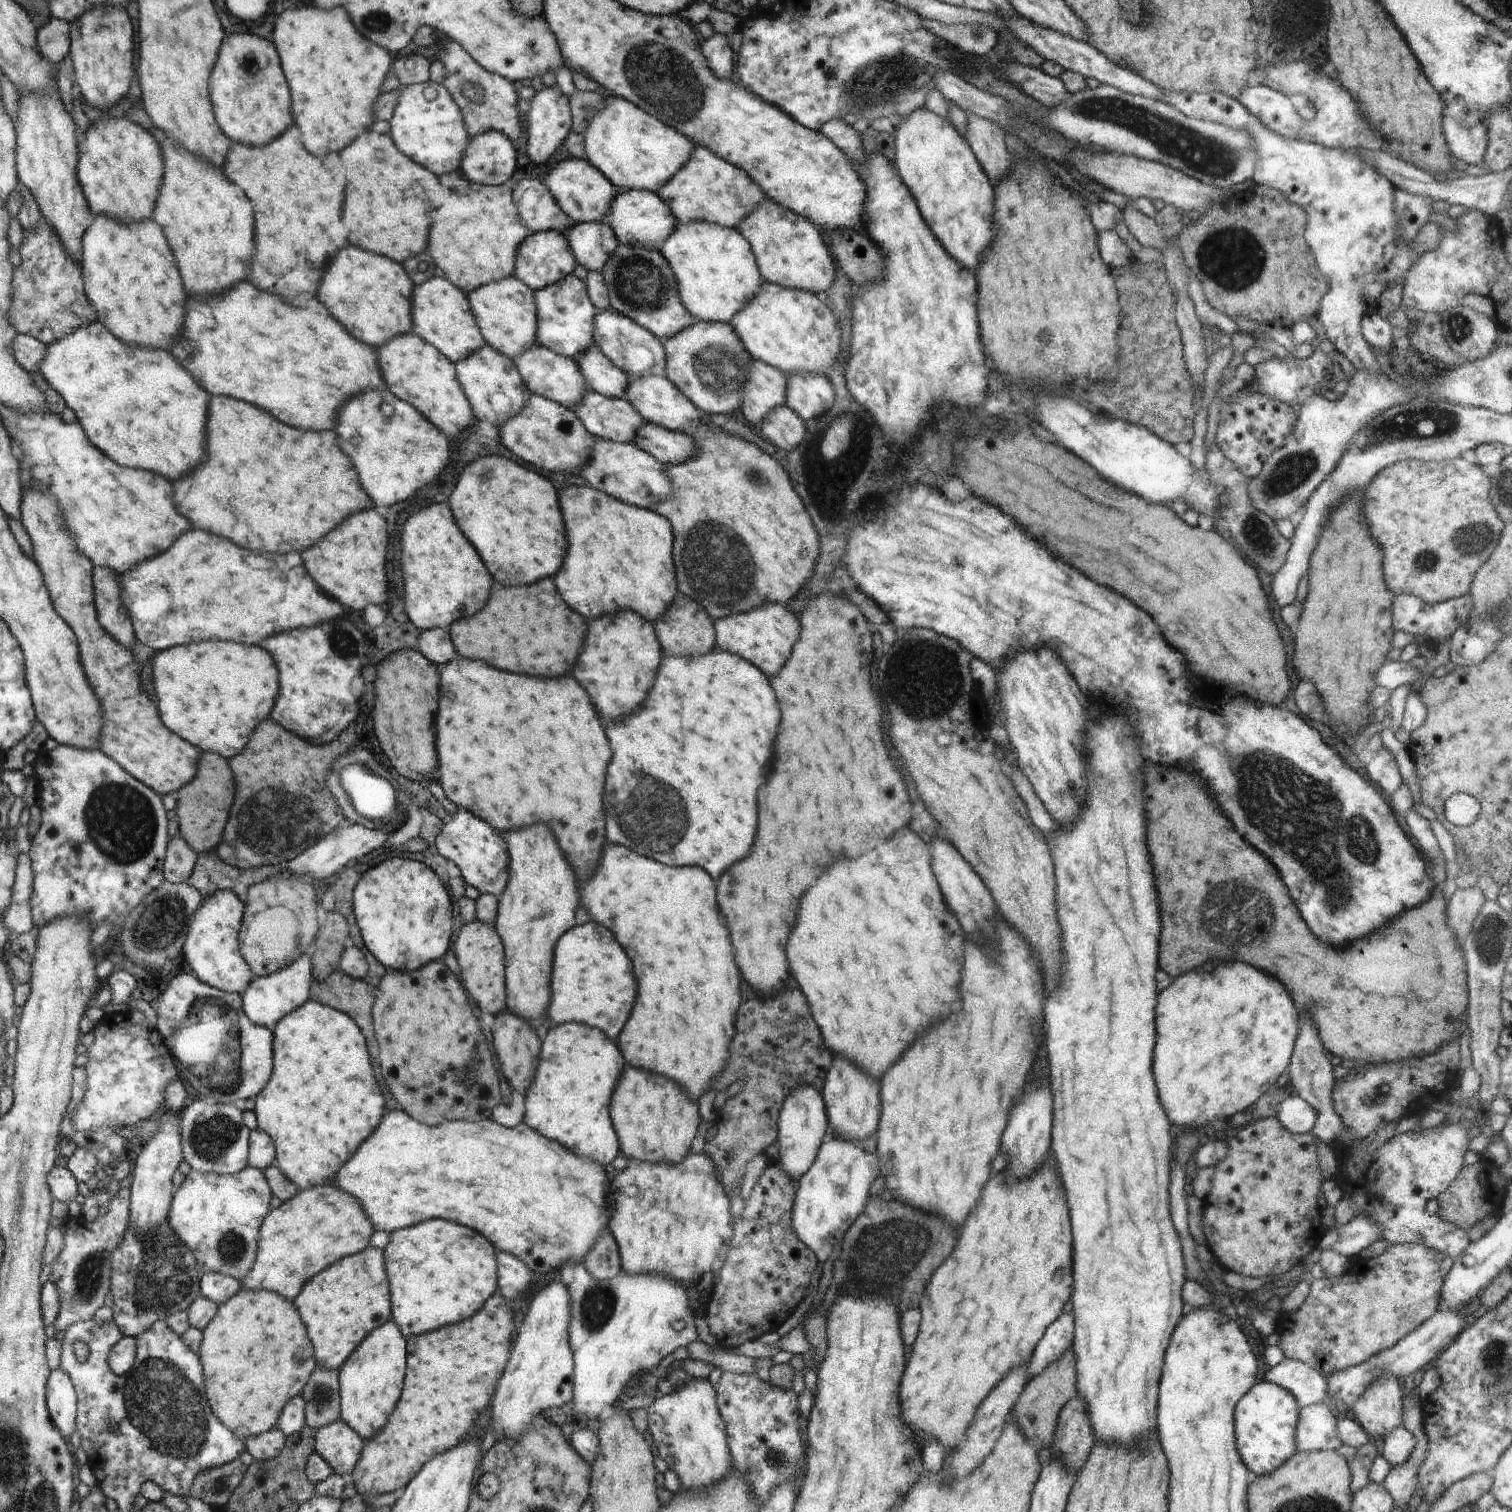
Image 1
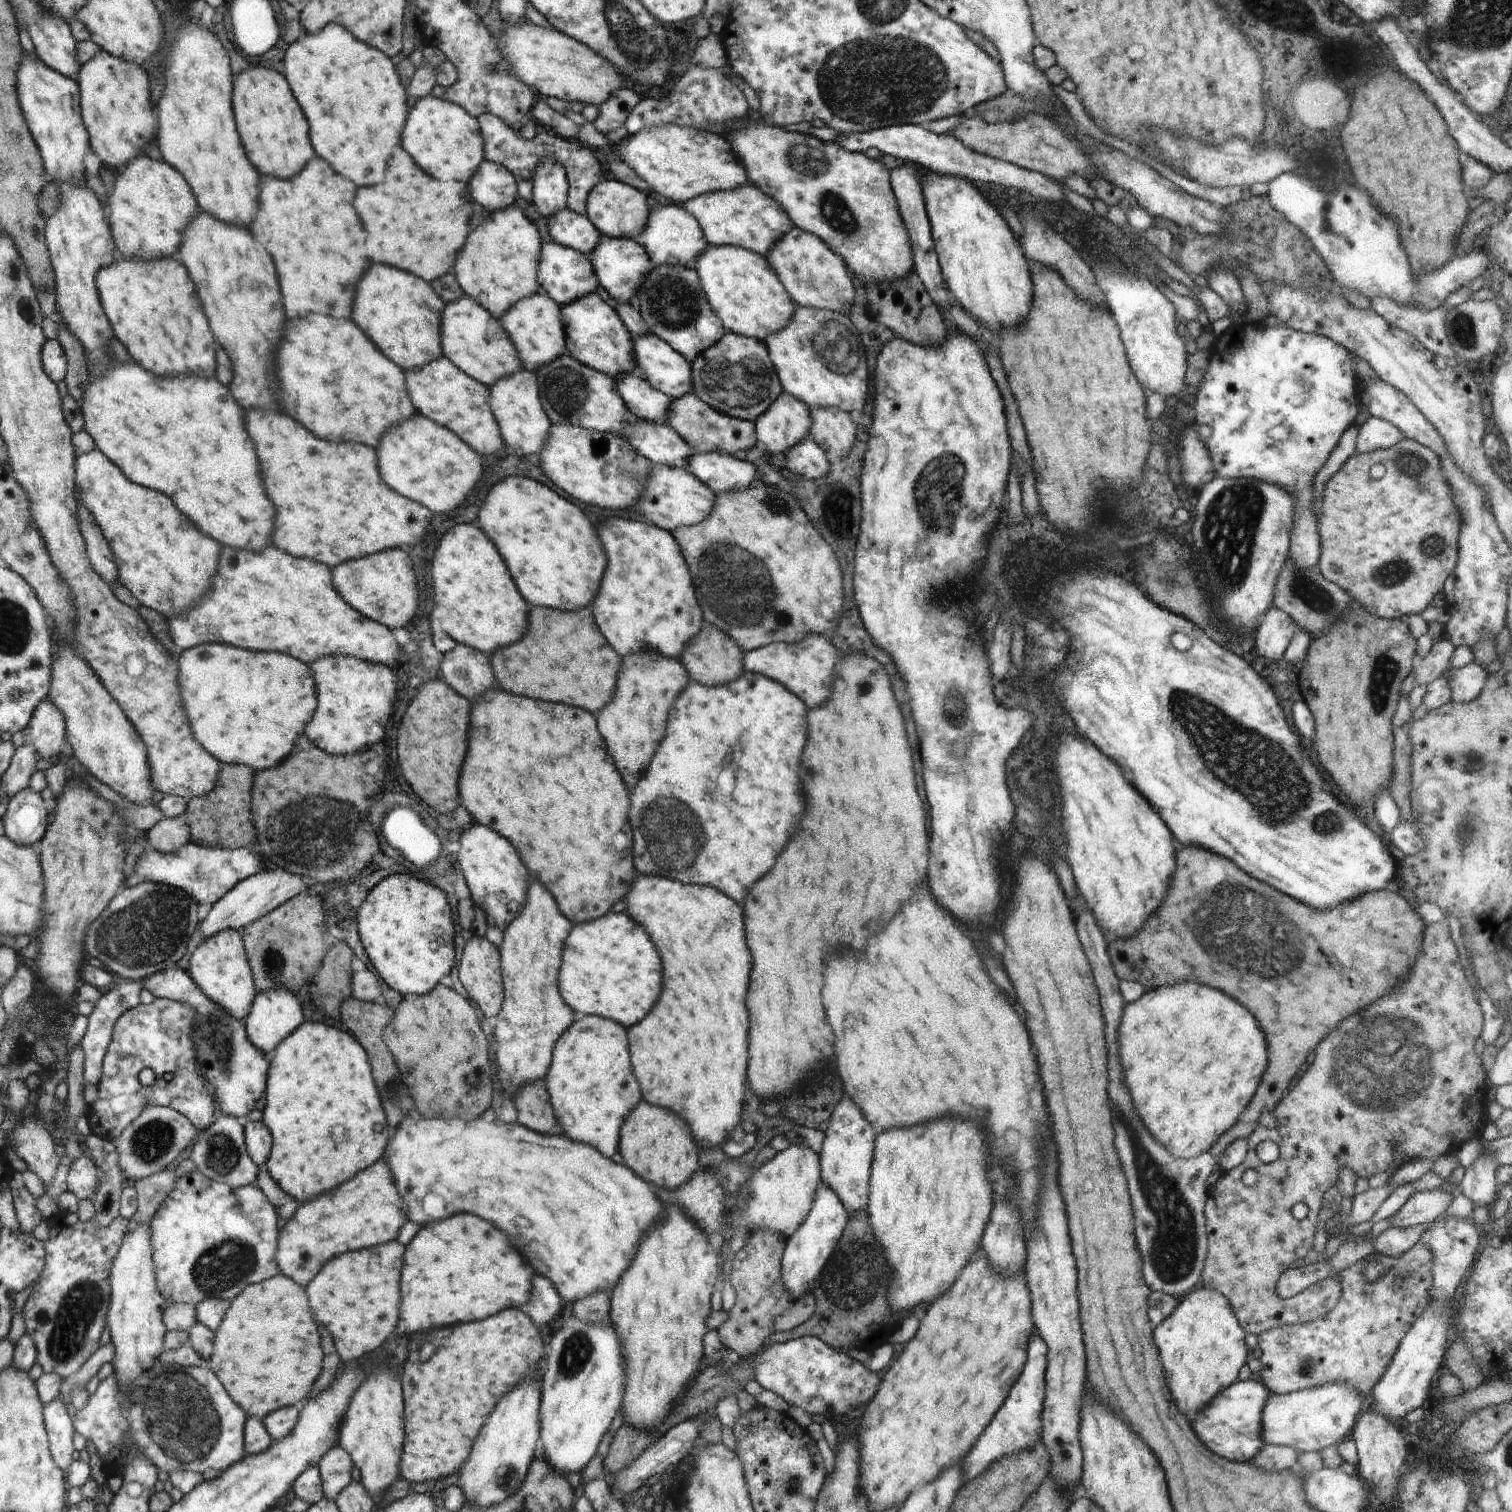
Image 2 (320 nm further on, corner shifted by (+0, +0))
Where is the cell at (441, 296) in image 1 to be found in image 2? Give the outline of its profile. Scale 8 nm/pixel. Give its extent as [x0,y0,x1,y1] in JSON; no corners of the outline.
[441,296,524,388]

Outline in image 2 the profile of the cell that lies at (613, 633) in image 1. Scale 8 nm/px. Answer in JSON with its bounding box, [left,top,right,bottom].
[598,649,689,788]

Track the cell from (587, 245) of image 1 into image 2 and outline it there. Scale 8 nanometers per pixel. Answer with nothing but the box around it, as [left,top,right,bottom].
[588,236,656,304]

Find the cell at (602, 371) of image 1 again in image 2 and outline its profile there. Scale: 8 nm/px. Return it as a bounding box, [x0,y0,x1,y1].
[615,373,672,424]

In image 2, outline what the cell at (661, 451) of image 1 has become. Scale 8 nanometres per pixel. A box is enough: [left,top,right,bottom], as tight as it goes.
[688,451,760,493]

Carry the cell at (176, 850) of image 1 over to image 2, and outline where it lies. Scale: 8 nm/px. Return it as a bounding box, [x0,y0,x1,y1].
[146,817,191,853]

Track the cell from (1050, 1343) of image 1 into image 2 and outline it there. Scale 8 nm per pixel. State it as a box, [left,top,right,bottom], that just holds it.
[963,1335,1047,1482]

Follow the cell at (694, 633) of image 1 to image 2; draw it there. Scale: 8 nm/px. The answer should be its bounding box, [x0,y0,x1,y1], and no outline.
[680,623,744,687]

